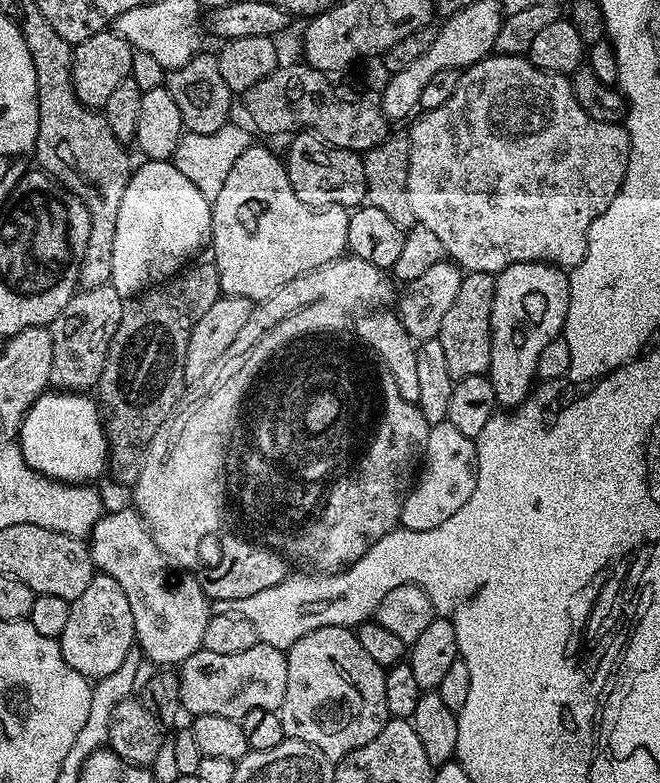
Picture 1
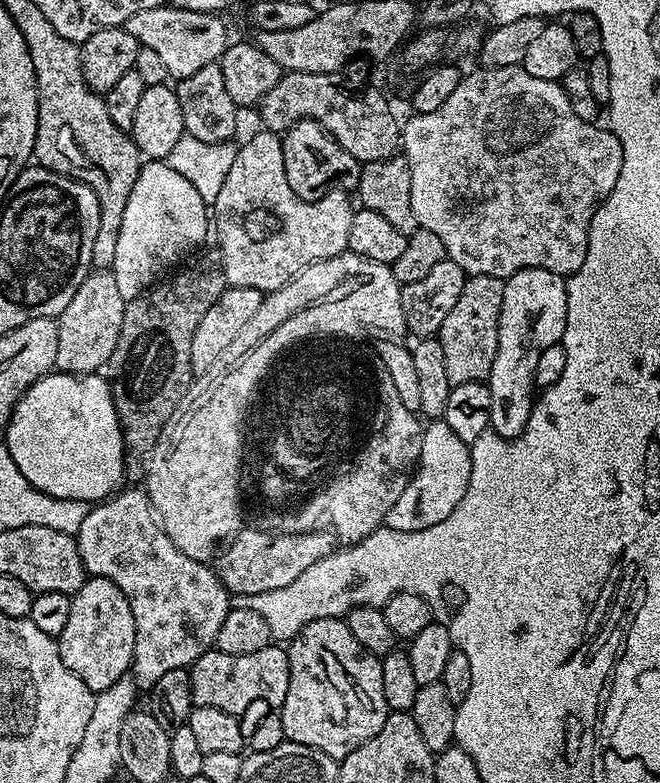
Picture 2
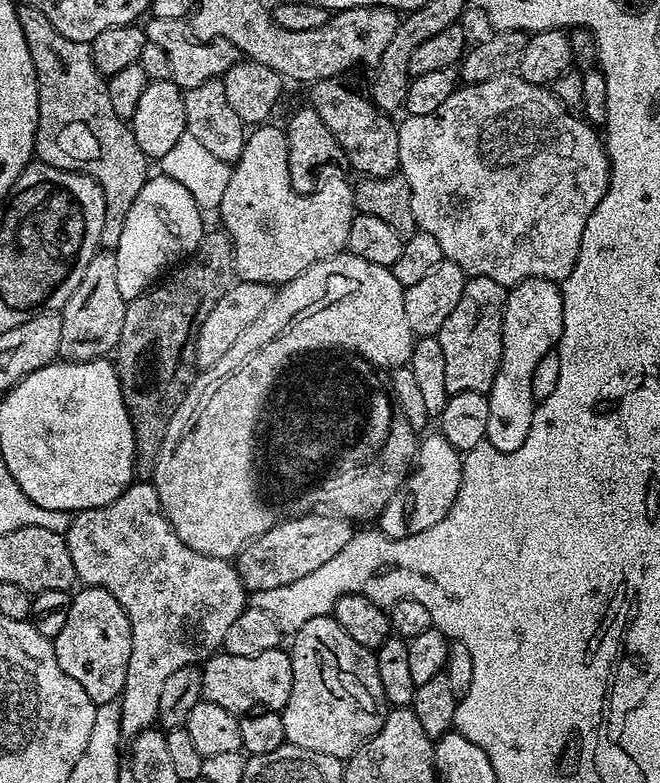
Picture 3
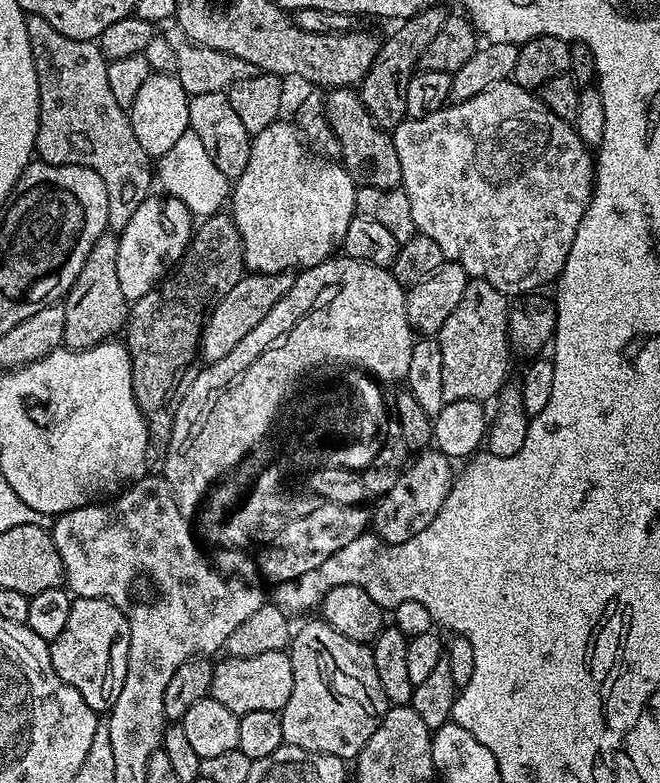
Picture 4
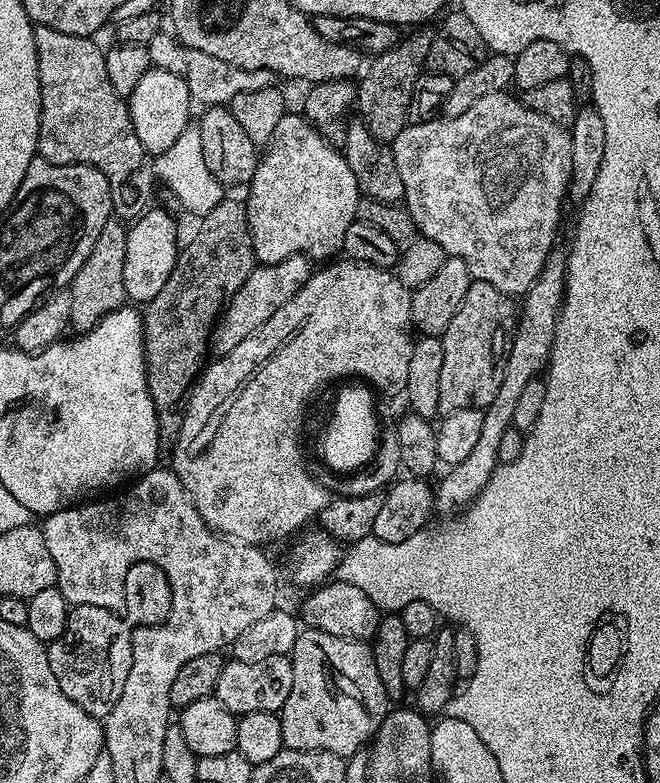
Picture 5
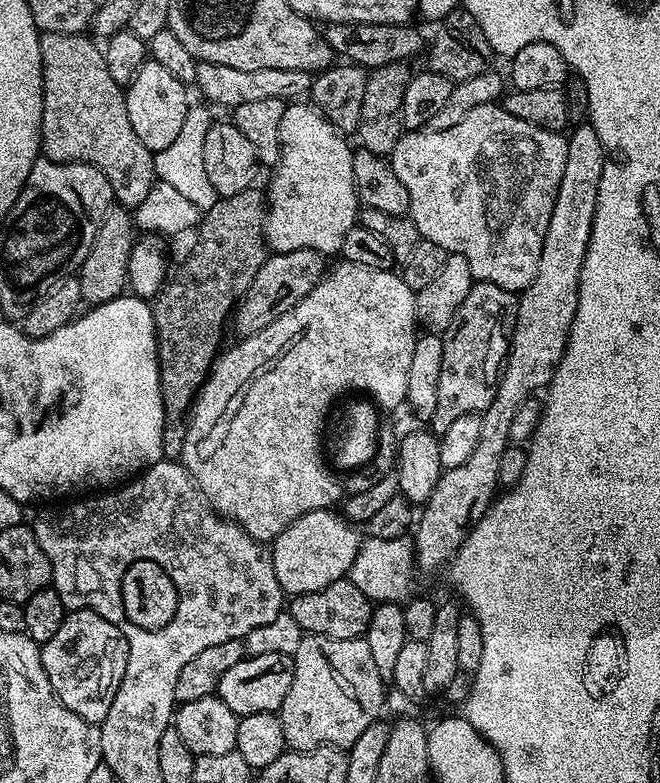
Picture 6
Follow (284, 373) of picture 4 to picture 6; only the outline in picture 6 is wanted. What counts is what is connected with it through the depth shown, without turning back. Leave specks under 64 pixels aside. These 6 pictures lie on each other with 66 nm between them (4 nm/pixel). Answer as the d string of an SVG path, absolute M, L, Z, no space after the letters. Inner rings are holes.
M341 259L340 264L331 265L330 271L324 279L302 298L282 318L274 318L266 330L258 330L258 334L245 336L232 349L221 351L217 356L212 371L208 374L208 379L204 382L196 403L192 406L192 411L188 417L188 429L186 430L186 442L182 446L180 460L191 476L200 485L208 503L212 505L215 512L221 516L233 520L236 524L241 524L254 539L261 542L271 542L275 540L286 526L290 526L302 514L331 509L339 505L342 500L342 484L339 479L332 477L333 469L324 465L324 456L320 453L320 435L324 432L324 419L328 416L328 411L332 408L332 403L339 398L343 392L356 392L352 394L363 394L371 398L381 409L396 408L406 401L406 382L408 381L410 362L414 355L414 342L418 335L418 325L416 323L416 293L406 286L402 277L392 270L370 270L370 266L362 266L358 262L350 262Z

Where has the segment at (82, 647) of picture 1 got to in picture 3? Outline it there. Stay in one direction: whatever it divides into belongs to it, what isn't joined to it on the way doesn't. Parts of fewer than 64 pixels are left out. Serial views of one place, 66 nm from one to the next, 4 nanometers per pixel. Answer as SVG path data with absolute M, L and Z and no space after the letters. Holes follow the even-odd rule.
M84 586L81 589L80 593L77 591L73 595L70 602L70 615L62 625L62 630L58 630L58 634L54 637L58 666L62 666L62 670L66 670L66 674L70 674L70 678L74 678L74 682L78 682L78 686L82 686L86 694L90 694L90 698L96 705L110 704L123 692L126 682L126 666L130 662L132 645L130 618L118 602L118 598L110 594L110 590L91 586Z

